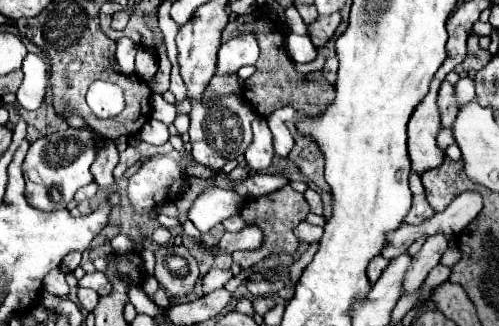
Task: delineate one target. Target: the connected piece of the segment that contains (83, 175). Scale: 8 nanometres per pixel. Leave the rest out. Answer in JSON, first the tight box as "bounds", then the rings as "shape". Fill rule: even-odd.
{"bounds":[22,127,98,211],"shape":[[[66,127],[62,131],[56,131],[52,135],[34,141],[22,165],[28,203],[40,211],[64,209],[74,199],[74,193],[80,187],[94,181],[90,167],[96,159],[96,151],[98,151],[98,137],[88,127],[82,127],[80,131]]]}

